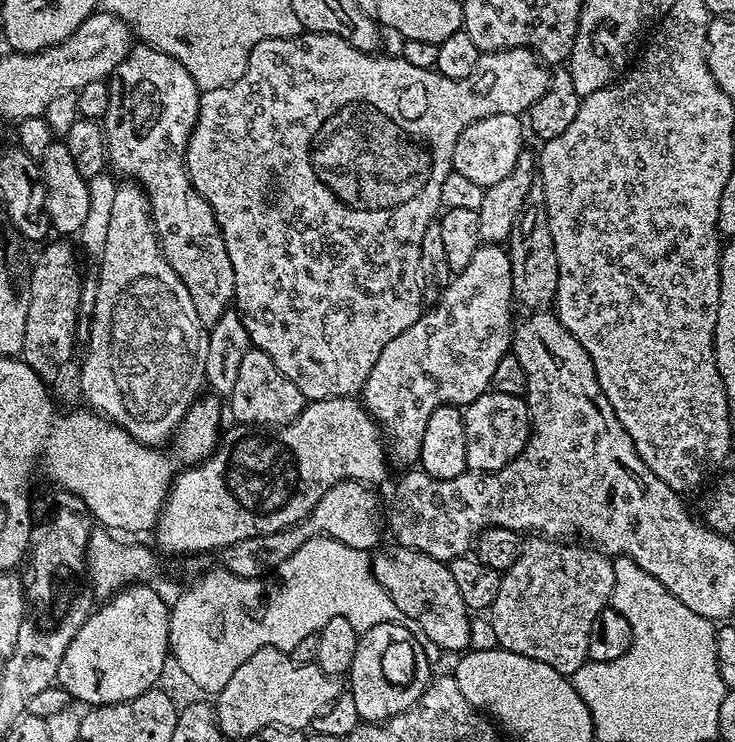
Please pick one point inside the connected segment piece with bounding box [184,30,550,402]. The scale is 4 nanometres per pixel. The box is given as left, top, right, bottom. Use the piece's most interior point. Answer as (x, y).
(324, 164)

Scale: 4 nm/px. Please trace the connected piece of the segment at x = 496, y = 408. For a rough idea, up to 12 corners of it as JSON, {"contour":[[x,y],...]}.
{"contour":[[524,396],[463,409],[469,472],[497,472],[528,441]]}

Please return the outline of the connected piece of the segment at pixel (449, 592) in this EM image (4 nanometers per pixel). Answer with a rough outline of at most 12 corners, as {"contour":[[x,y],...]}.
{"contour":[[381,547],[374,579],[429,645],[463,653],[470,609],[447,563]]}

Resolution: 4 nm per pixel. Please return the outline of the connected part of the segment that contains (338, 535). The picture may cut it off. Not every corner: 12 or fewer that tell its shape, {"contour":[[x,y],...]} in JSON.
{"contour":[[343,480],[305,520],[219,549],[242,578],[275,572],[329,536],[365,553],[386,536],[375,487]]}

